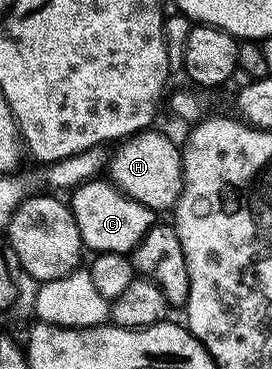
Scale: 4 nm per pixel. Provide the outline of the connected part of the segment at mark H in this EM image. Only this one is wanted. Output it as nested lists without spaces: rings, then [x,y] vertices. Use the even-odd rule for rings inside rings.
[[[145,130],[129,136],[127,140],[115,145],[116,153],[106,160],[106,176],[125,196],[136,200],[142,206],[159,210],[159,208],[175,209],[184,185],[182,174],[182,148],[164,132]]]

